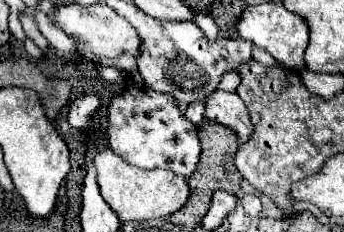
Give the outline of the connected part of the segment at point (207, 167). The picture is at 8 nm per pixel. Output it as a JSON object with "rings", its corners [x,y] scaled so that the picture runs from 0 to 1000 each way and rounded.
{"rings":[[[596,513],[590,539],[578,547],[578,599],[584,599],[584,685],[573,728],[555,746],[549,780],[549,815],[555,815],[555,884],[578,884],[578,875],[613,875],[613,841],[631,815],[666,823],[666,832],[689,832],[701,806],[706,763],[689,746],[683,711],[677,711],[677,668],[695,634],[695,599],[683,591],[677,556],[660,556],[625,522]]]}

